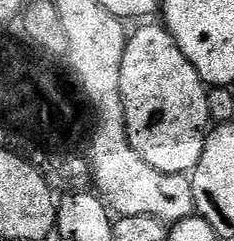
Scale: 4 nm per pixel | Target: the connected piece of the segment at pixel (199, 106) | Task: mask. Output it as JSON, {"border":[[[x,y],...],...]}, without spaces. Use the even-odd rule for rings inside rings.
{"border":[[[162,25],[141,28],[127,39],[125,56],[121,60],[121,100],[125,108],[127,138],[133,144],[137,156],[166,174],[190,175],[205,148],[205,140],[212,125],[207,103],[208,87],[199,79],[198,72],[189,64],[173,36]]]}

